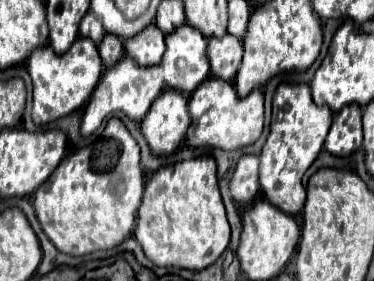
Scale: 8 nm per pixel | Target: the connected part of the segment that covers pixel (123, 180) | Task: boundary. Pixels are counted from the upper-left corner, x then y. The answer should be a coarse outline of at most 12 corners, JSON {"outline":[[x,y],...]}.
{"outline":[[118,118],[34,194],[64,254],[122,244],[146,172]]}

